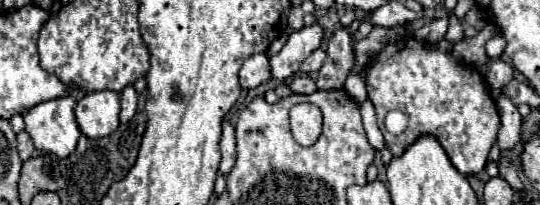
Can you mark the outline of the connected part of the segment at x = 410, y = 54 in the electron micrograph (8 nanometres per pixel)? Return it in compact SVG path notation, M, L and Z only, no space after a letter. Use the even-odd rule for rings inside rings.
M403 37L395 43L385 43L363 71L367 99L373 103L377 123L385 135L387 149L393 157L401 157L409 145L423 135L433 135L445 149L453 167L463 175L473 175L485 169L487 155L497 143L501 117L495 99L479 69L451 57L449 51L421 43L415 37ZM391 109L399 109L409 117L409 127L403 135L391 135L383 121Z

